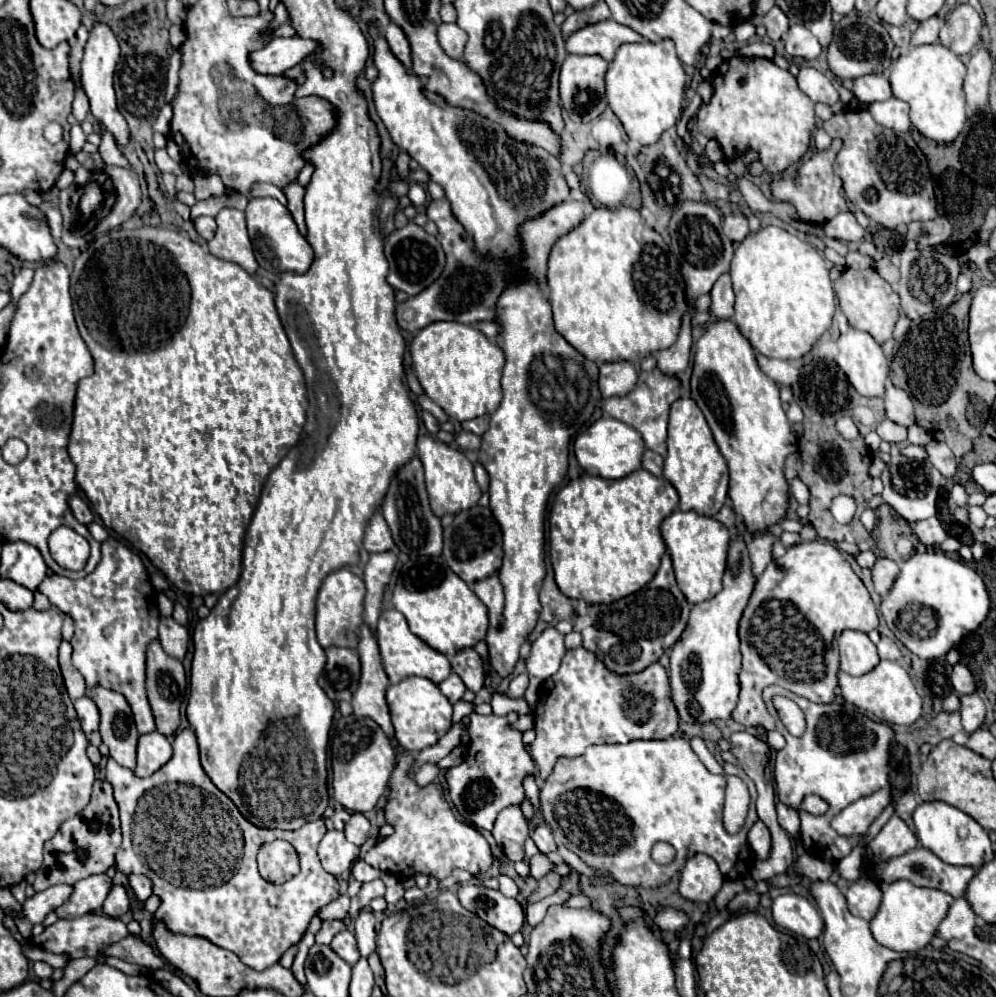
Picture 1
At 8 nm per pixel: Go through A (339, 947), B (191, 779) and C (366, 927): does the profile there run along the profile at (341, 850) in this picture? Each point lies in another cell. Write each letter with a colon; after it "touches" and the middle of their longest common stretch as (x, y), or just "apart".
A: apart
B: touches (320, 859)
C: apart

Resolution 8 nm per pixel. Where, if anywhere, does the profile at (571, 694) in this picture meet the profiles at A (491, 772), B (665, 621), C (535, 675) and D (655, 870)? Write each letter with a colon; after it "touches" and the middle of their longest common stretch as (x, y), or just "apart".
A: touches (532, 760)
B: touches (610, 670)
C: touches (547, 680)
D: touches (604, 744)

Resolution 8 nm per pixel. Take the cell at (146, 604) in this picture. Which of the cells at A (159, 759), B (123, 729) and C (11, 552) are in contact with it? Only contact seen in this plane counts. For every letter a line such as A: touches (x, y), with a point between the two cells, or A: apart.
A: touches (147, 732)
B: touches (124, 698)
C: touches (40, 582)

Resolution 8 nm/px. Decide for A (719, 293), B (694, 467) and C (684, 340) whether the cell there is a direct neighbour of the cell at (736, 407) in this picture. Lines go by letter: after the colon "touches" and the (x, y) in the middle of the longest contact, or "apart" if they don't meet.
A: touches (723, 318)
B: touches (715, 443)
C: touches (691, 352)

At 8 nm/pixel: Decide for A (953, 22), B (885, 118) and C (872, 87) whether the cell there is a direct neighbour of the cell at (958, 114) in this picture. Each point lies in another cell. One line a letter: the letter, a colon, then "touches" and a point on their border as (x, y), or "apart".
A: touches (950, 50)
B: touches (908, 106)
C: touches (889, 84)

